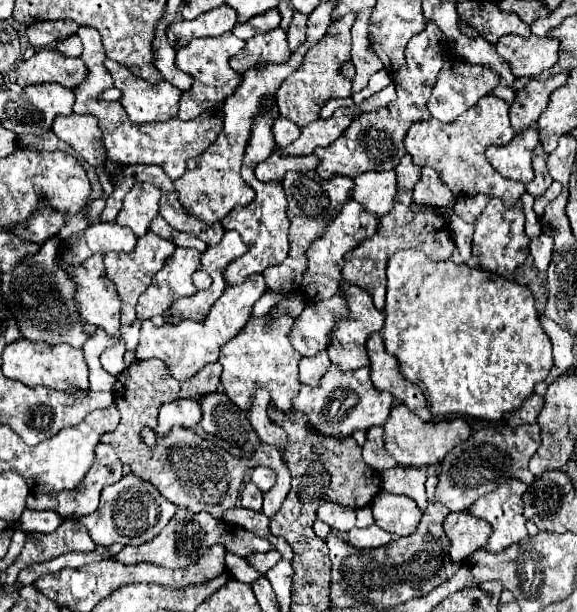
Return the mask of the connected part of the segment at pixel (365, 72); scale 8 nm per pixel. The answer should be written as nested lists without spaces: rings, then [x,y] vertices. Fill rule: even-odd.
[[[352,39],[352,63],[356,67],[356,77],[352,79],[352,91],[362,91],[368,79],[382,69],[382,61],[370,49],[368,39]]]

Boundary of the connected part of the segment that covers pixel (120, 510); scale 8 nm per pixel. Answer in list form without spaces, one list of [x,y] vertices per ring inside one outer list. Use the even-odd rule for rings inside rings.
[[[126,475],[122,481],[106,487],[100,497],[100,507],[92,515],[86,515],[78,521],[90,531],[90,537],[96,545],[110,547],[112,543],[122,545],[142,545],[150,541],[154,535],[160,533],[160,529],[174,517],[176,505],[164,499],[154,485],[136,479],[134,475]]]

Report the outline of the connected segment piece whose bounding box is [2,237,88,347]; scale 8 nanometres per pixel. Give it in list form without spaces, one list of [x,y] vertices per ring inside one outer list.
[[[48,239],[40,253],[22,259],[12,275],[2,277],[2,297],[10,305],[14,317],[20,323],[20,331],[30,341],[46,343],[68,343],[72,347],[82,347],[88,335],[82,331],[82,317],[74,307],[74,283],[68,279],[66,271],[56,265],[60,239]]]

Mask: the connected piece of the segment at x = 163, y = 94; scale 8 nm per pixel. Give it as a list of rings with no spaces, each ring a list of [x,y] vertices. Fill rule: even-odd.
[[[106,59],[106,69],[110,71],[114,85],[122,89],[122,107],[126,109],[132,123],[152,123],[152,121],[168,121],[178,113],[178,101],[182,91],[178,91],[172,83],[148,83],[136,75],[132,75],[120,63]]]

